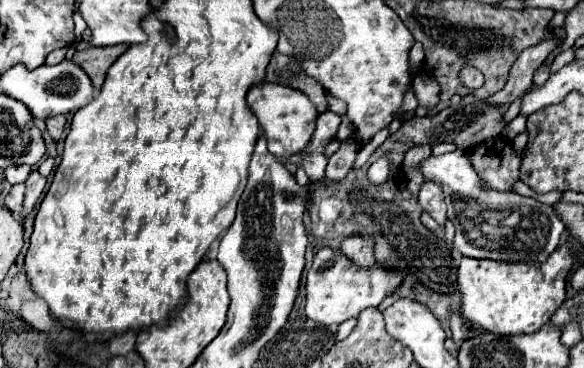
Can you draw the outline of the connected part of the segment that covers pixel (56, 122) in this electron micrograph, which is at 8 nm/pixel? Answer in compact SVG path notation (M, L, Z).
M64 115L50 117L50 119L46 121L46 129L48 129L48 133L50 133L50 137L52 137L54 141L60 139L60 135L62 135L62 131L64 131L64 125L66 125L66 117L64 117Z

